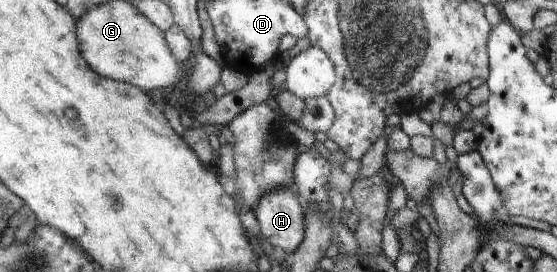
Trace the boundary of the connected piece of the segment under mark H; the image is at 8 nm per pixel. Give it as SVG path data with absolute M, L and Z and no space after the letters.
M277 187L273 193L263 193L255 215L263 237L285 253L293 253L303 243L303 207L291 187Z

